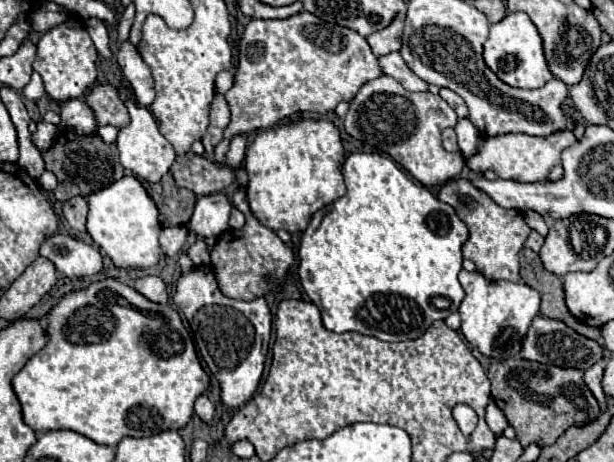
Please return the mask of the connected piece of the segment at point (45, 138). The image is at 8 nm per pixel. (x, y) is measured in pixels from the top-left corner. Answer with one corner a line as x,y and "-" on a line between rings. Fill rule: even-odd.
40,121
38,123
38,131
32,133
32,143
36,145
38,151
46,151
54,143
56,133
58,133
58,127
56,125
46,123
46,121

